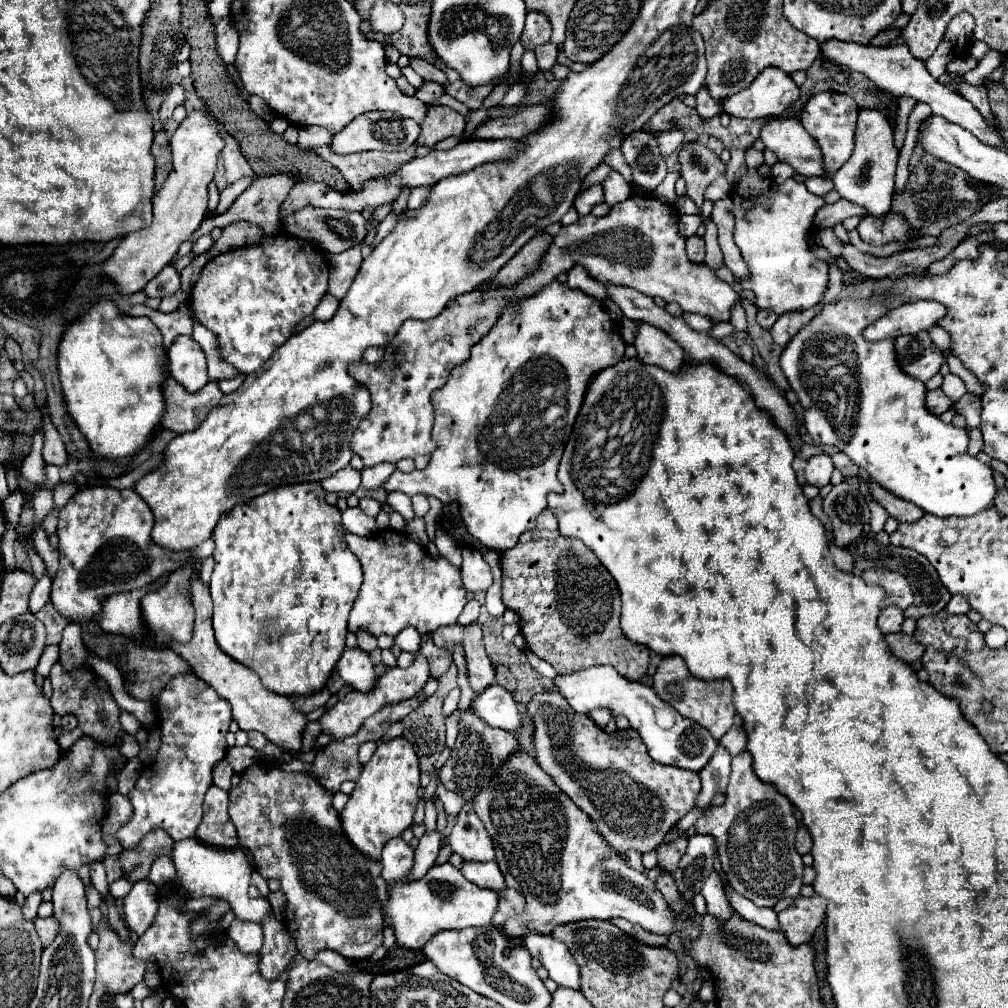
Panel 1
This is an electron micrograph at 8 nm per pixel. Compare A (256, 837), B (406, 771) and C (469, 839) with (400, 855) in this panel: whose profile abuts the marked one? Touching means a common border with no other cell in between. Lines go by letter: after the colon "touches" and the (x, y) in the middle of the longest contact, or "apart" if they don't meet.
A: touches (382, 874)
B: touches (386, 843)
C: apart

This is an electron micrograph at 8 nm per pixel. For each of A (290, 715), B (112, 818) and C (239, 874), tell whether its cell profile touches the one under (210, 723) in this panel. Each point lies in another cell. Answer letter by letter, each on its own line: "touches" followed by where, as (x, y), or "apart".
A: touches (216, 692)
B: touches (125, 823)
C: touches (185, 838)

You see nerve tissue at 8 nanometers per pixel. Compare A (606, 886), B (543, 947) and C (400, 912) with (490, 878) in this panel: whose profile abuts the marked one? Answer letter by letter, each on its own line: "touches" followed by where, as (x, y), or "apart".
A: touches (500, 871)
B: apart
C: touches (475, 883)

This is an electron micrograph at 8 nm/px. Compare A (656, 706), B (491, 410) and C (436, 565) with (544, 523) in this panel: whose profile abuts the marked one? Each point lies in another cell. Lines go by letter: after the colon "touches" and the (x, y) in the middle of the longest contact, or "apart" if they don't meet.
A: touches (590, 666)
B: touches (524, 532)
C: apart

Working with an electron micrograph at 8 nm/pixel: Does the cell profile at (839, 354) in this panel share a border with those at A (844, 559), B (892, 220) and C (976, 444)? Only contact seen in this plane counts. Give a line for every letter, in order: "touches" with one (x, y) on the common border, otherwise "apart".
A: apart
B: apart
C: touches (967, 446)

